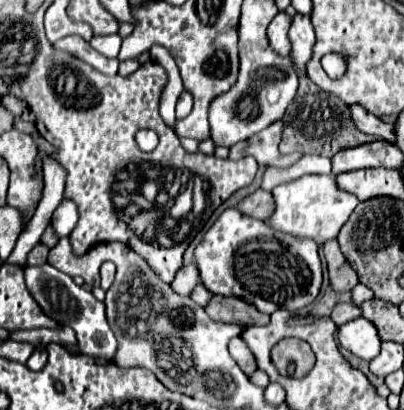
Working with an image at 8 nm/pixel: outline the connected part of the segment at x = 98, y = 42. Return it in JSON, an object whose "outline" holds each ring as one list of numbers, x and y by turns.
{"outline":[[94,35,90,41,90,45,106,57,116,57,120,51,120,43,122,43,120,35]]}

